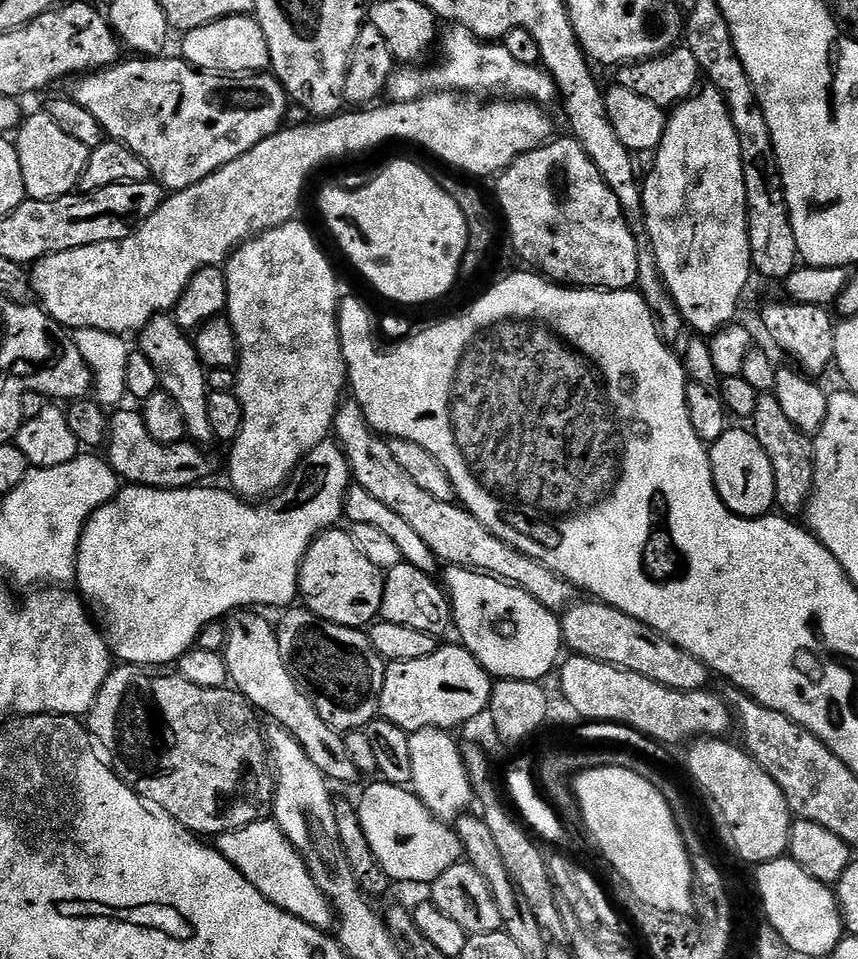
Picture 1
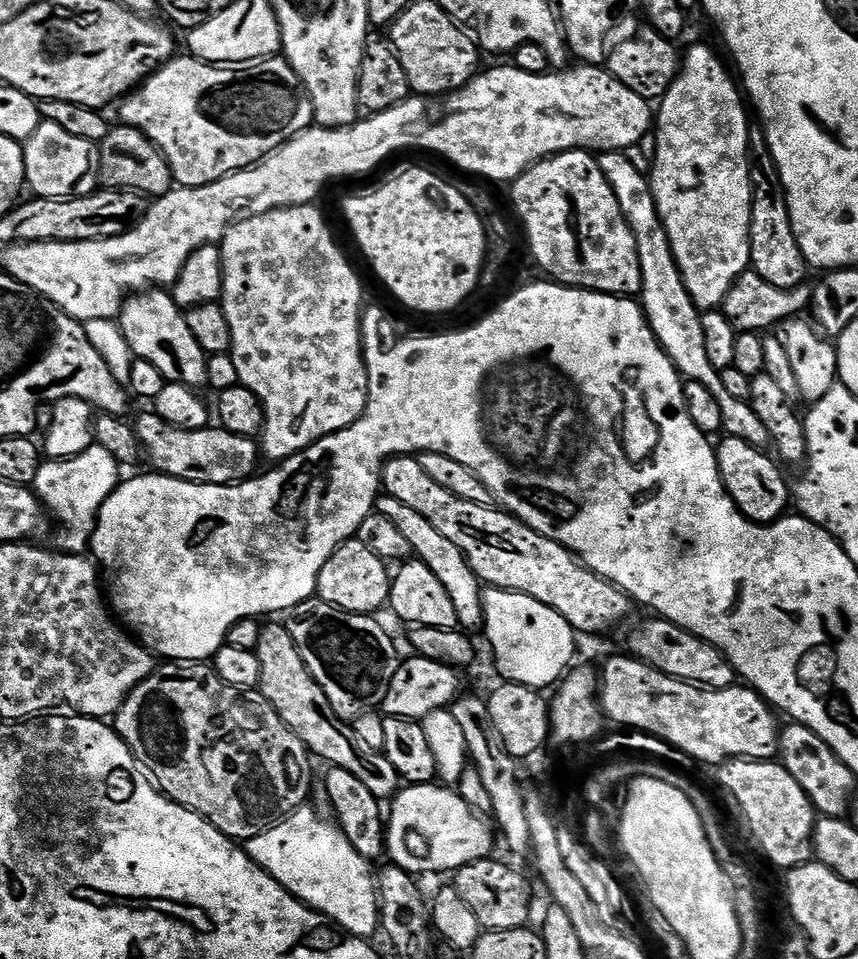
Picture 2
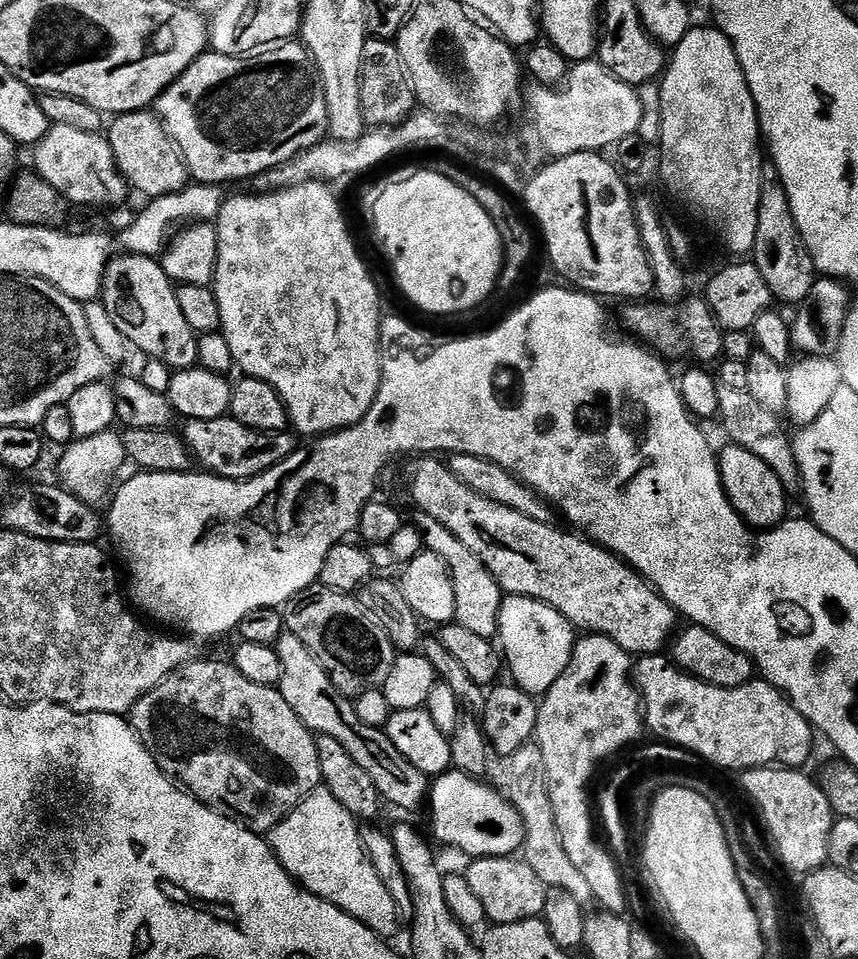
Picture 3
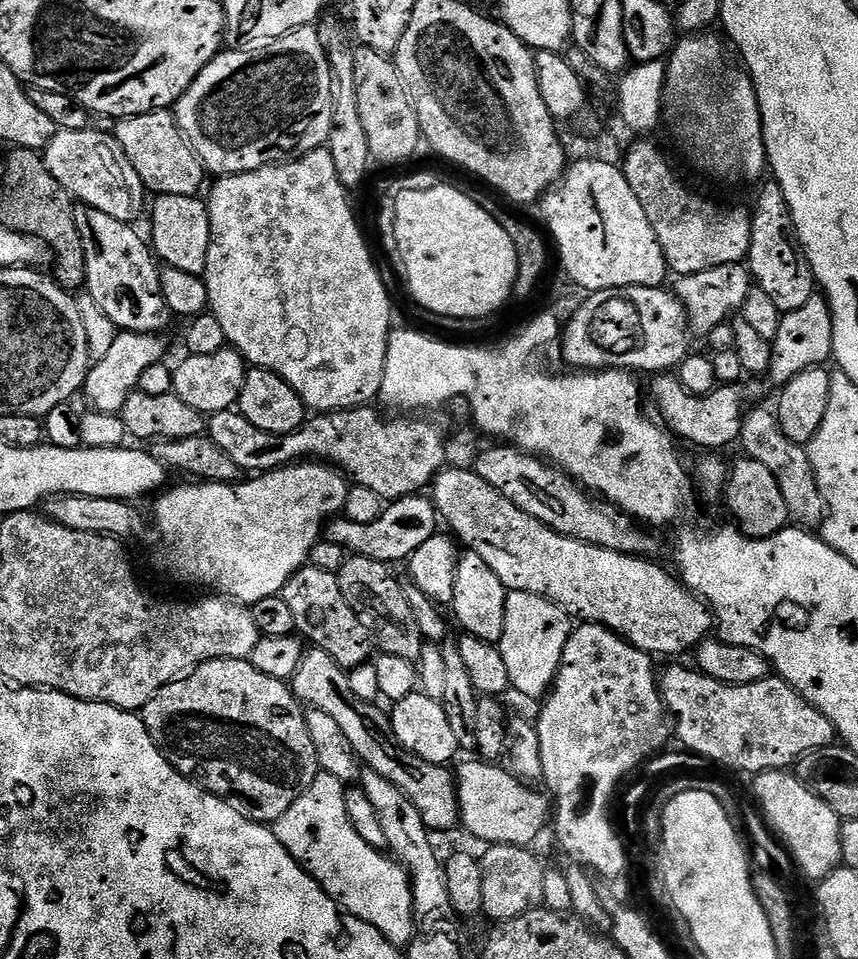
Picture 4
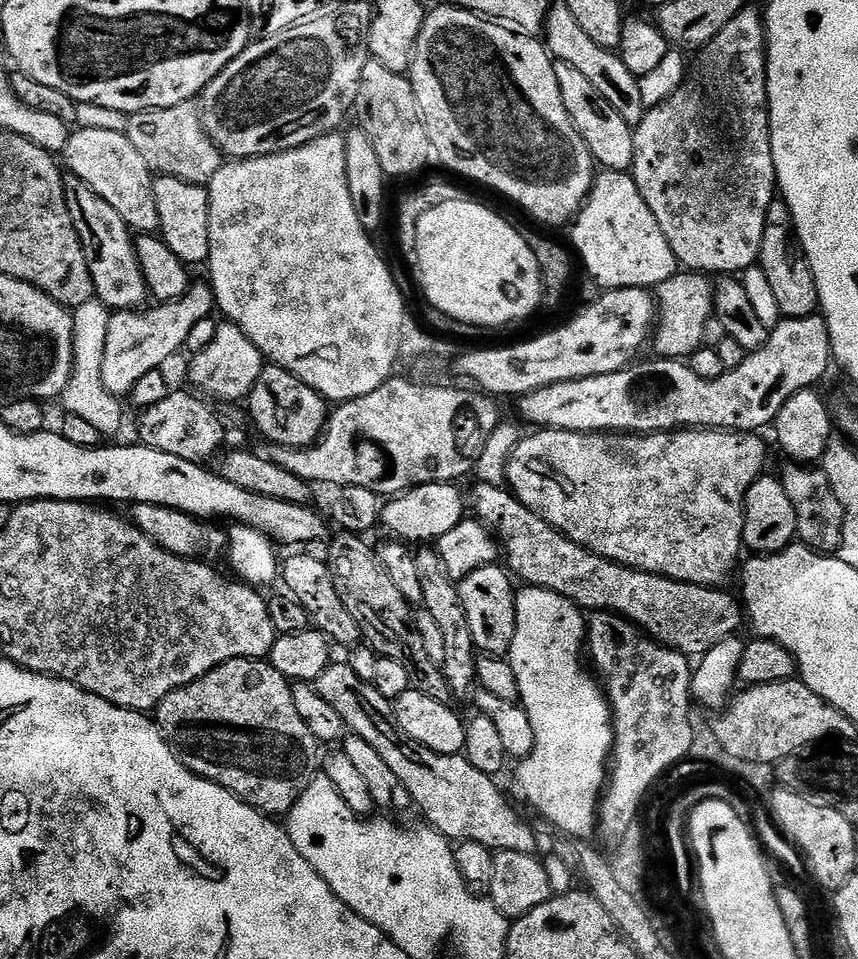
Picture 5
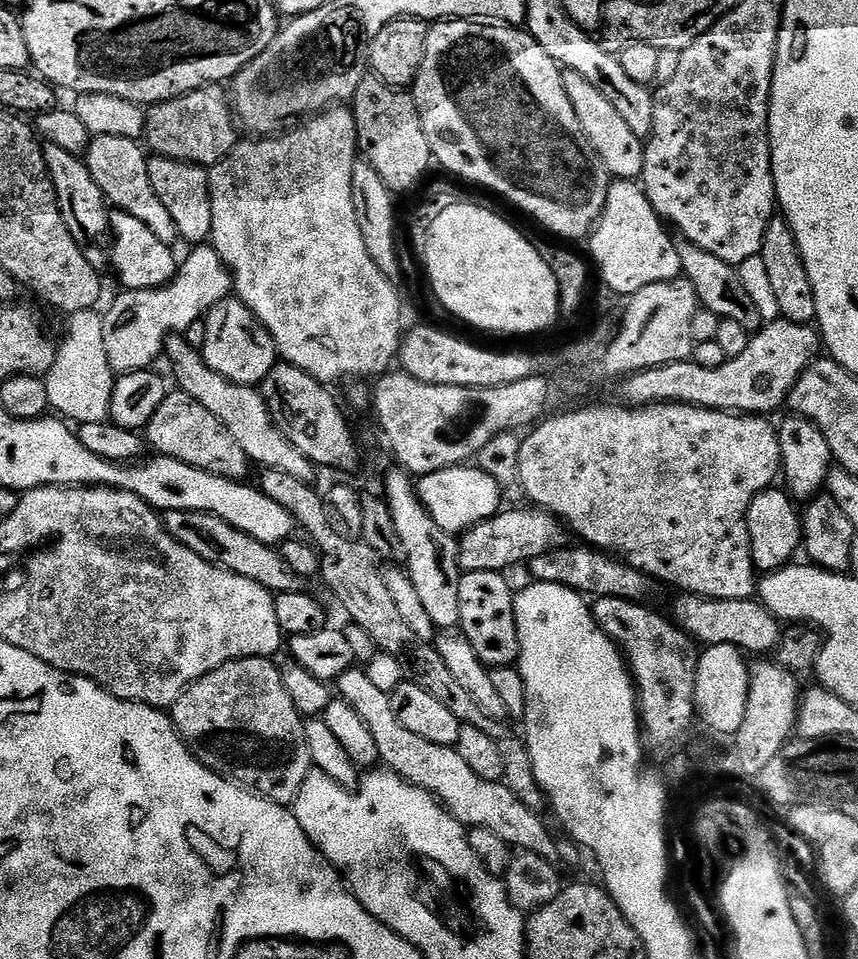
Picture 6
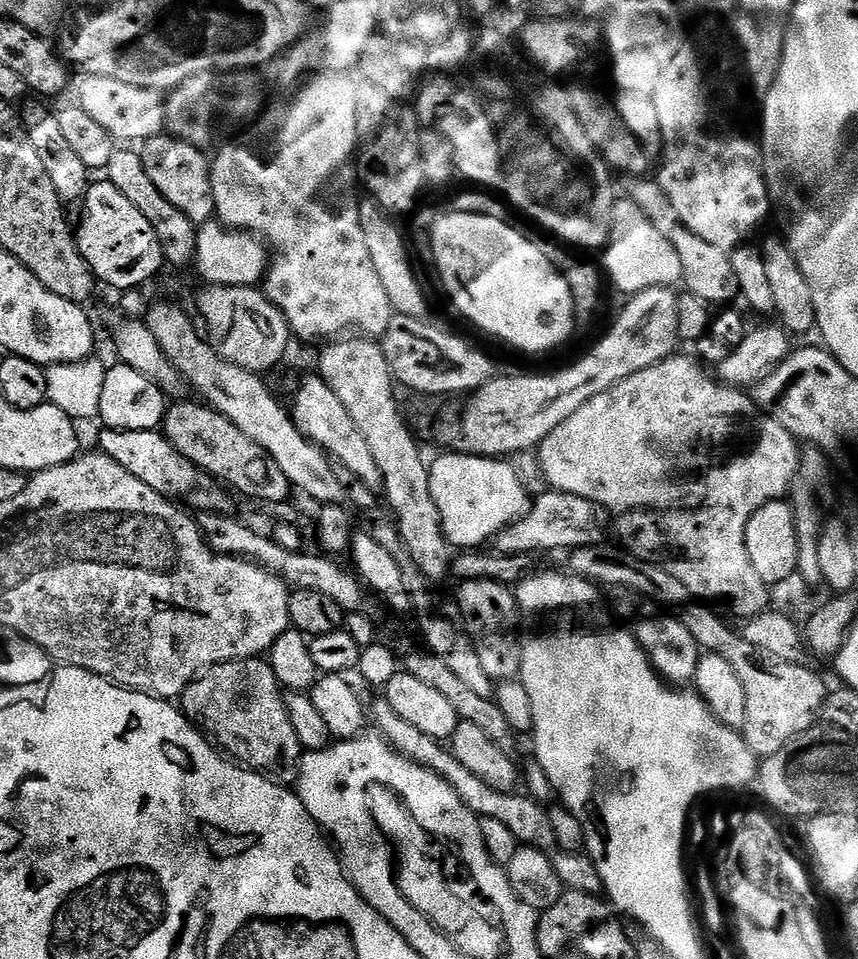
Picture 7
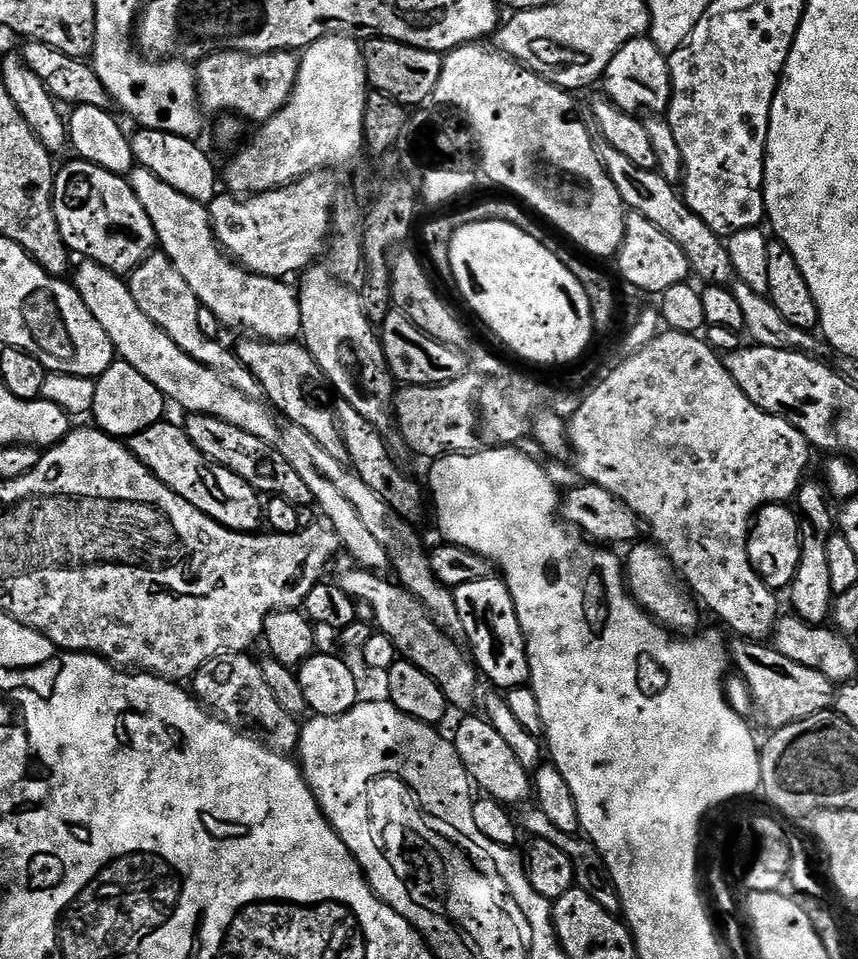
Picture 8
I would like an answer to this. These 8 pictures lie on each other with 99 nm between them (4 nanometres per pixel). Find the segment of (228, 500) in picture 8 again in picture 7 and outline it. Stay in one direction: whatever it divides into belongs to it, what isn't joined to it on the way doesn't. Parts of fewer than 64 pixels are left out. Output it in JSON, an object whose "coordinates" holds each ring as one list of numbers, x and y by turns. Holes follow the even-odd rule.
{"coordinates":[[104,428,101,433,99,451,114,458,114,462,118,462,122,470,130,470,130,474,134,474,138,482,146,482,150,490,169,498,175,498,187,505,189,509,196,508,195,510,200,512,227,513,229,511,227,496,229,493,225,485,214,479,209,472,201,472,196,468,194,462,190,462,190,458,180,454,164,437,163,431]]}

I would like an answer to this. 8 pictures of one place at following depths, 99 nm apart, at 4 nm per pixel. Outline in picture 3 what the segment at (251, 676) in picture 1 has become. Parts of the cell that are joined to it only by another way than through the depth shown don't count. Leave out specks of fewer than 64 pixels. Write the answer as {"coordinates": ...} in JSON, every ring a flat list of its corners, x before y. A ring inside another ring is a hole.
{"coordinates":[[285,631,274,645,280,659,279,689,282,698,290,702,290,710,298,714,298,718,309,732,330,738,338,738,342,746,346,746,346,754,370,774,370,782,380,792,385,801,397,804,400,808,416,808,427,801,430,796,430,777,422,774,418,766,410,766,402,754,390,742,387,731,383,727,371,728,358,718,356,705,349,697,342,695,338,686,330,678,327,670,317,662,306,646,292,632]]}

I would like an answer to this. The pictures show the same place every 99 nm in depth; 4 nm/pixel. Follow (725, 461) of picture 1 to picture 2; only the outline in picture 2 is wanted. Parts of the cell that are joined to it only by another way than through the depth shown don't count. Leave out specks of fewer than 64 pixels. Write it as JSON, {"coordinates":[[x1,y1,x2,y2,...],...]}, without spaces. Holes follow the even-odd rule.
{"coordinates":[[724,436,721,441,716,448,720,477,740,513,753,524,770,524,781,519,786,512,784,507,790,504,790,484,788,488,780,473,781,465,767,451,750,446,750,442,742,442,742,438]]}

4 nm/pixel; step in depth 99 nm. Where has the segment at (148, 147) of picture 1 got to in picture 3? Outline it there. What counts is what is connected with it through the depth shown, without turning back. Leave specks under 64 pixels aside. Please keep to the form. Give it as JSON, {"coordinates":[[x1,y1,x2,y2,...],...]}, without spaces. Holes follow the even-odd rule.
{"coordinates":[[285,42,269,47,259,54,249,55,247,58,238,56,224,56,220,52,205,51,204,55,194,61,184,75,176,79,160,96,154,105,155,115,158,117,168,137,176,143,180,149,180,155,188,163,189,177,198,184,215,184,228,186,231,180,248,180,251,176,263,177,272,168,281,168,289,164,295,156,310,150,316,144,321,143,328,136,328,111,326,110,326,94,324,86,320,82,320,74,316,71,316,65,312,63,312,56,308,49,300,42]]}

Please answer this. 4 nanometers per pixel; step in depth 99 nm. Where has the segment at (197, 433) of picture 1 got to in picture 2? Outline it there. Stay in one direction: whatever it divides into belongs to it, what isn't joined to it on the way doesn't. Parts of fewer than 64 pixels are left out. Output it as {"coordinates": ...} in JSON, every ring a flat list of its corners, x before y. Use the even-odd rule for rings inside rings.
{"coordinates":[[145,290,124,301,118,323,128,351,135,359,150,362,150,366,155,366,163,374,167,383,200,390,208,380,209,361,202,346,195,341,194,334,190,334,184,313,185,309,175,304,167,291]]}

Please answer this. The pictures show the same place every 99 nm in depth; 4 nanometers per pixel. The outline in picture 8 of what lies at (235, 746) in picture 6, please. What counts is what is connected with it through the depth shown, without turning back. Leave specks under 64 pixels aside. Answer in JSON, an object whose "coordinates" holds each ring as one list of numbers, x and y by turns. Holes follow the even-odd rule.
{"coordinates":[[222,652,211,656,191,677,190,688,197,700,229,726,259,738,276,752,292,754,300,743,301,725,297,717,286,714,274,698,266,678,262,678,260,660,251,660,248,652]]}

